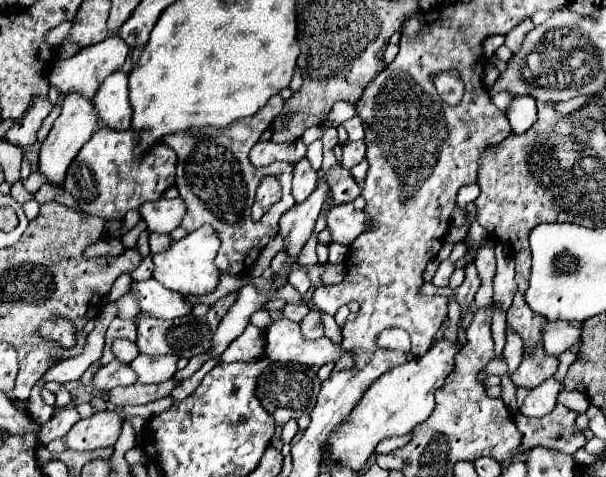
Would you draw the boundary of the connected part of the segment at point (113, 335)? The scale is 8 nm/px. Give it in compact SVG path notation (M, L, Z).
M116 317L110 323L110 327L106 331L106 347L104 347L104 353L102 353L102 359L100 359L102 365L106 365L108 359L114 359L112 343L116 339L130 339L130 341L134 341L136 339L136 323L132 319L120 319L120 317Z

